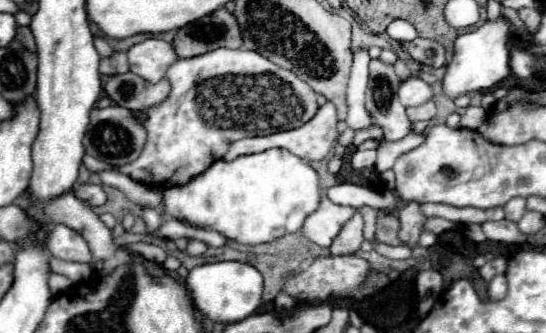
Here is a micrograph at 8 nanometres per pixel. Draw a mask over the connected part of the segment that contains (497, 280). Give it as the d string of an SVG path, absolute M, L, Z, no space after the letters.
M496 275L496 277L488 283L488 295L490 295L490 299L494 299L494 301L506 297L506 277L504 277L504 275Z

